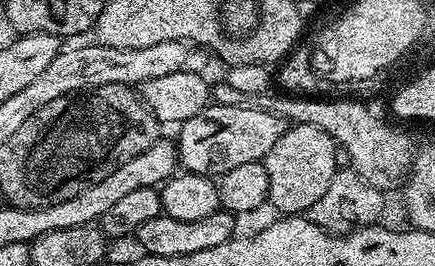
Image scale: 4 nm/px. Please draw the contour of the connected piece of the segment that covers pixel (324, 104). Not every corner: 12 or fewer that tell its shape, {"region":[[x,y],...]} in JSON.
{"region":[[213,82],[215,104],[317,125],[351,170],[386,193],[416,155],[404,132],[363,100],[239,92]]}

